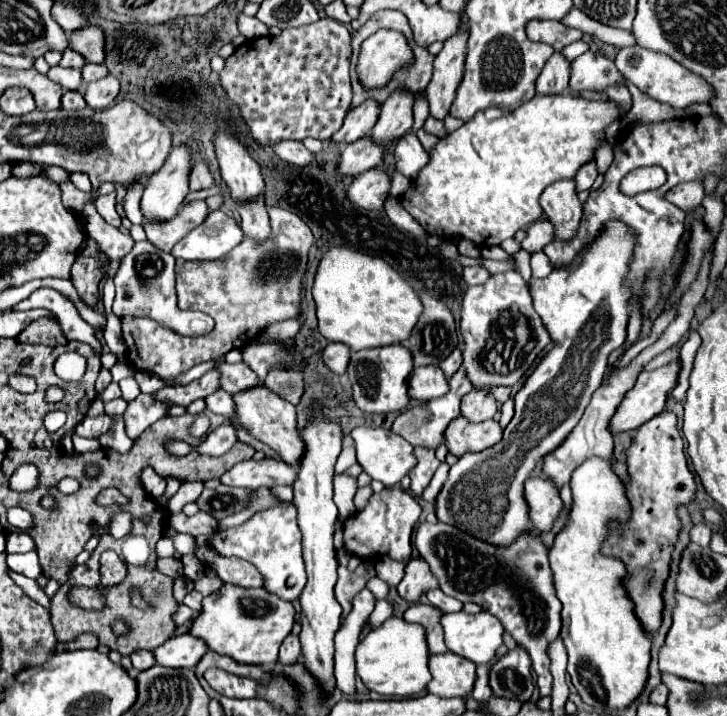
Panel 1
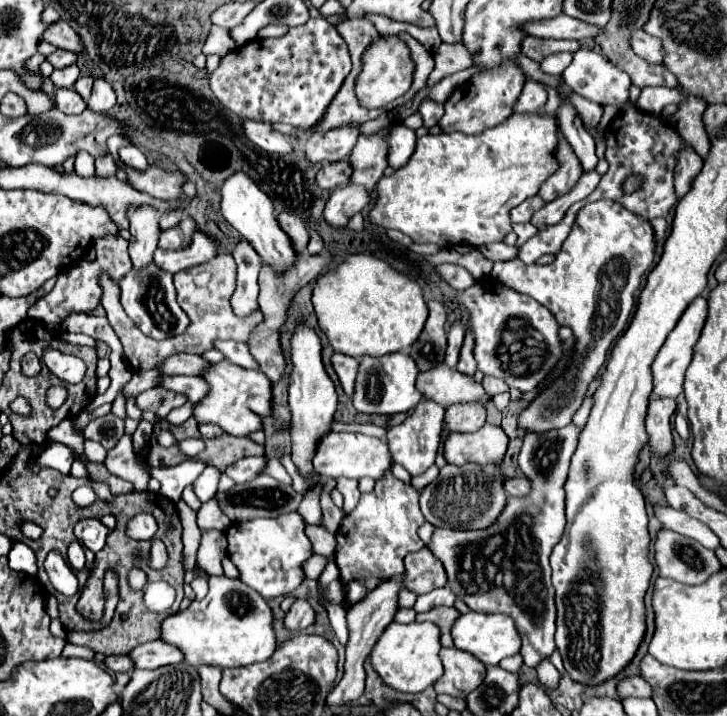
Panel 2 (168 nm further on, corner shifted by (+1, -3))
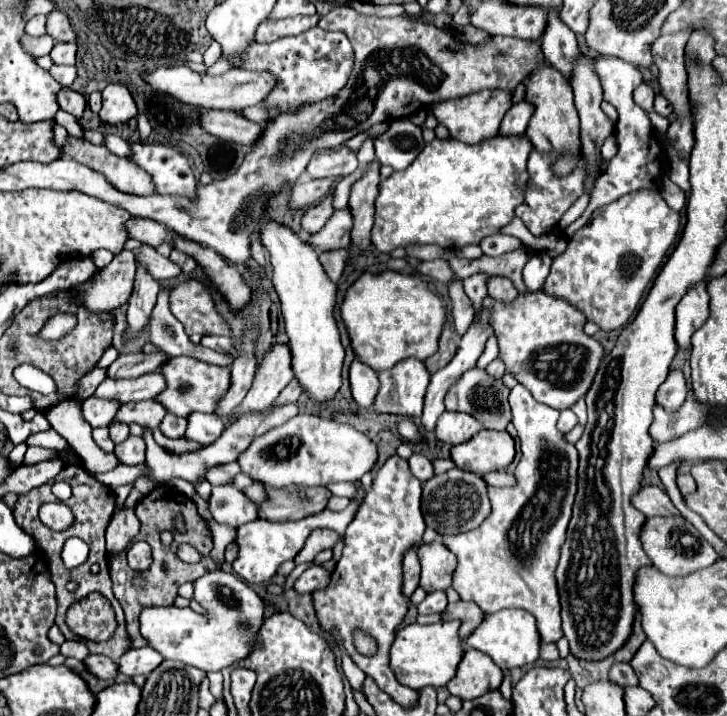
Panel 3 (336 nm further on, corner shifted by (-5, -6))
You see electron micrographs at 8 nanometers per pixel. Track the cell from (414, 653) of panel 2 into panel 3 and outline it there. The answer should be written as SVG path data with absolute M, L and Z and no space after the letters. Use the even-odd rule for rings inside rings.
M445 620L437 624L409 624L397 632L391 646L391 668L397 672L401 684L419 690L425 686L445 686L463 658L463 640L459 638L459 620Z

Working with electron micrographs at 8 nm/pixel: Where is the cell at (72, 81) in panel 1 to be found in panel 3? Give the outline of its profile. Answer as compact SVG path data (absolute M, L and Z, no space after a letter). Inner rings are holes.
M53 64L49 68L49 74L61 84L61 86L71 86L71 82L77 78L77 68L75 66L57 66Z

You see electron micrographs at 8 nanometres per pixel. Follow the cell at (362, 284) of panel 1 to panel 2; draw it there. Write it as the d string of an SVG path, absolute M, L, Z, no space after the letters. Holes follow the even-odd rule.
M347 255L335 269L321 275L313 289L313 307L319 327L327 335L331 347L351 357L361 357L363 353L381 357L385 353L409 349L427 321L427 305L423 301L421 287L403 273L389 267L385 261L369 255Z

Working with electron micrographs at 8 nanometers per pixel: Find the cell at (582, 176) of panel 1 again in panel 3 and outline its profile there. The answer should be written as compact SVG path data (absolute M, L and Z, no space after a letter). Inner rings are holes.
M547 10L549 12L549 24L545 26L545 32L541 36L541 50L545 54L545 60L553 64L567 80L571 80L573 62L577 58L579 48L575 34L559 20L559 10Z

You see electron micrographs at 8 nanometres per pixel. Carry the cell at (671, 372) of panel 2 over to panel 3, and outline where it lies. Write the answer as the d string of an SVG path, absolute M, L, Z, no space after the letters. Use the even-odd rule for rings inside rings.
M703 280L693 284L675 308L675 340L679 348L691 346L691 334L709 318L709 294L705 284Z

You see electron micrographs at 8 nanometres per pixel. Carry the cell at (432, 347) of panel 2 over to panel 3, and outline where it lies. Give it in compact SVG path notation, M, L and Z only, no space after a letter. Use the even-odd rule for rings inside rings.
M445 326L441 340L439 340L439 350L425 360L425 366L429 372L437 372L439 368L443 368L445 364L449 364L449 360L455 356L457 352L457 338L453 334L453 330L449 326Z

